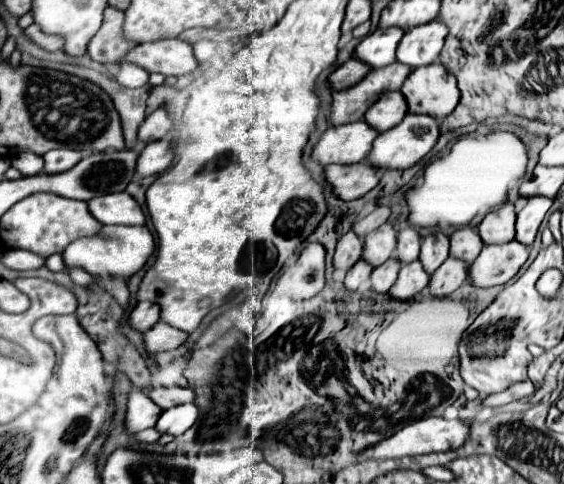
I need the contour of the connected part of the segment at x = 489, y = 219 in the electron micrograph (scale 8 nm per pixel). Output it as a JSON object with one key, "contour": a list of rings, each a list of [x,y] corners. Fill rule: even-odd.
{"contour":[[[506,203],[500,209],[488,213],[476,229],[484,245],[502,245],[514,239],[514,221],[516,221],[514,205]]]}

